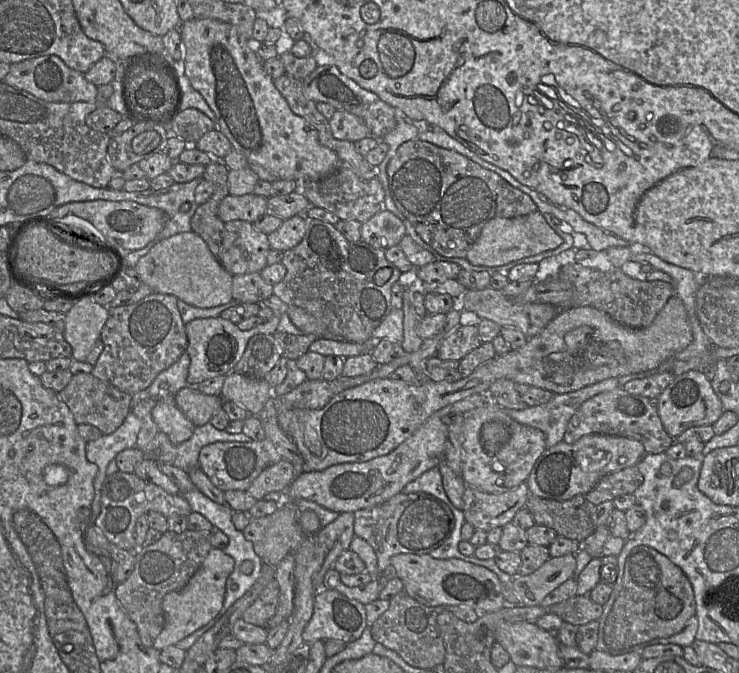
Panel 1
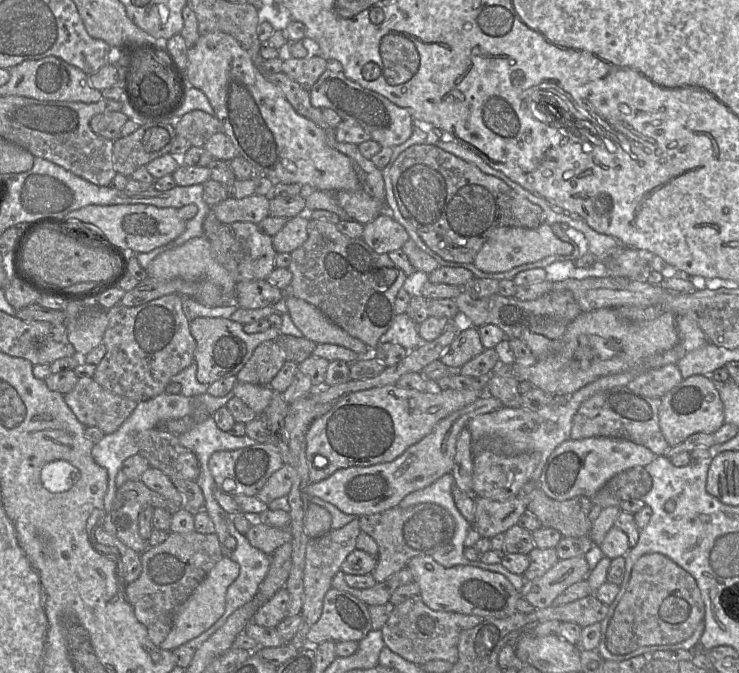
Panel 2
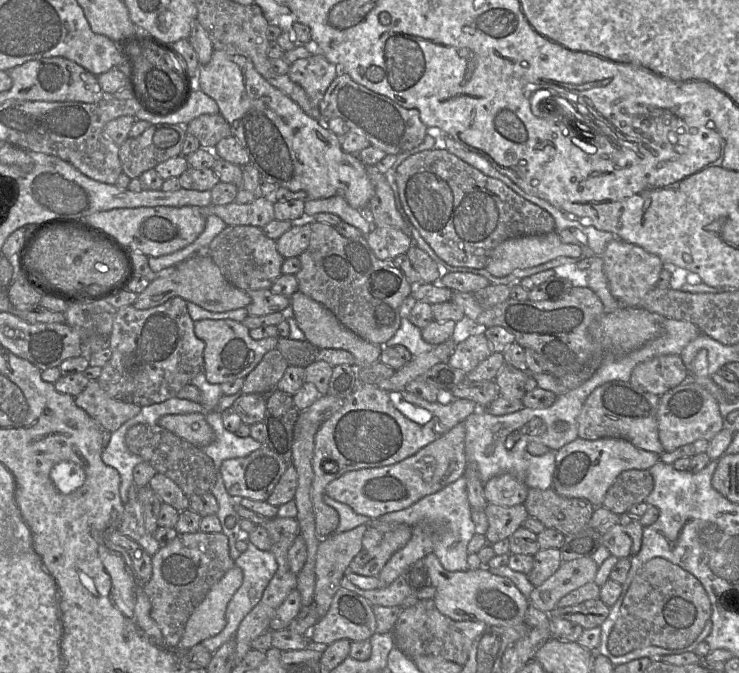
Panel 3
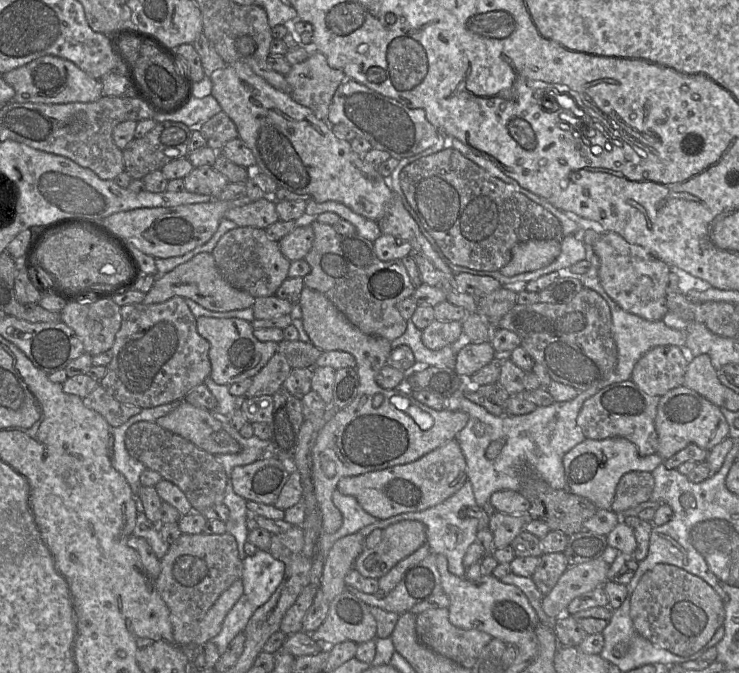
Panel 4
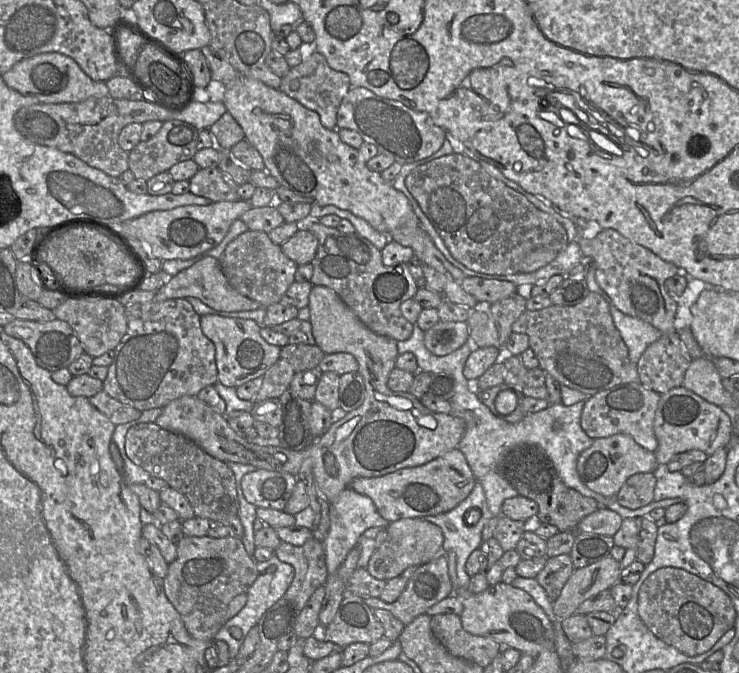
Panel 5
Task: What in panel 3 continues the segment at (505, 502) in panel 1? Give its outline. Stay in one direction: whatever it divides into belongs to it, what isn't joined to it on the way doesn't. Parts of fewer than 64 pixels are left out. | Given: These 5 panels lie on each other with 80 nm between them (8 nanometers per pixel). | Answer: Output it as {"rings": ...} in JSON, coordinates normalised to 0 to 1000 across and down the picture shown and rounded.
{"rings":[[[660,747],[654,759],[660,774],[656,799],[662,808],[687,801],[716,768],[709,749],[681,753]]]}

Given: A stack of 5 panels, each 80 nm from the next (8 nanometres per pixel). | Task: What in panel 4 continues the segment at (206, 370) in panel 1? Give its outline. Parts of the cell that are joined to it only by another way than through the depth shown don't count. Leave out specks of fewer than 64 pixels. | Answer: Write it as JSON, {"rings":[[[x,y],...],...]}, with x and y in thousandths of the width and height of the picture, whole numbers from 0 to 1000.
{"rings":[[[267,473],[267,493],[284,511],[284,562],[296,572],[311,574],[334,562],[342,562],[376,523],[376,510],[353,508],[342,498],[338,478],[322,473]]]}

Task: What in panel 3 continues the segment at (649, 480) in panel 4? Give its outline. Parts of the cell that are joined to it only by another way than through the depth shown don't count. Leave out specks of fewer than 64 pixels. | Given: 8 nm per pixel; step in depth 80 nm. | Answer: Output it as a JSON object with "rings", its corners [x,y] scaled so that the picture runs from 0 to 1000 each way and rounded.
{"rings":[[[846,698],[823,727],[815,752],[839,767],[857,750],[873,746],[884,725],[885,713],[878,698]]]}

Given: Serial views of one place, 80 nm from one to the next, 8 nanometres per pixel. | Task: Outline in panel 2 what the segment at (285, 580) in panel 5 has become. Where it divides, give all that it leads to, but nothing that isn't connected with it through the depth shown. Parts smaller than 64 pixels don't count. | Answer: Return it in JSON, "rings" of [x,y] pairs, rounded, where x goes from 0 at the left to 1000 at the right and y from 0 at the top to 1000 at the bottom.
{"rings":[[[311,770],[307,786],[319,802],[319,813],[313,820],[311,829],[323,838],[325,851],[307,875],[303,912],[281,936],[252,954],[250,960],[256,963],[267,964],[306,924],[318,906],[338,895],[365,844],[367,825],[341,811],[333,796],[319,786]]]}

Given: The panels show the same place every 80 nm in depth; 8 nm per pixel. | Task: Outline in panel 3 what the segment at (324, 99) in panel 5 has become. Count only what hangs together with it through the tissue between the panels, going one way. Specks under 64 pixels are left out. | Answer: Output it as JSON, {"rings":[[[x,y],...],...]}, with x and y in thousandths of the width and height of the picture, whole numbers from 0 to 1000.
{"rings":[[[421,80],[392,95],[388,110],[413,134],[422,156],[432,159],[444,129],[461,110],[461,103],[445,92],[438,82]]]}

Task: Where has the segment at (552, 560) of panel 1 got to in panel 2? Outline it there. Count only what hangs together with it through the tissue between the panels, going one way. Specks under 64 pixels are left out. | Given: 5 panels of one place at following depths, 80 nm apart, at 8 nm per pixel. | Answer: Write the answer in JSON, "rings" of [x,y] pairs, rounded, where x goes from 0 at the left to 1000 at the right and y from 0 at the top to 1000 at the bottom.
{"rings":[[[790,828],[756,831],[735,856],[712,863],[702,881],[725,905],[740,903],[771,869],[792,862],[798,848]]]}

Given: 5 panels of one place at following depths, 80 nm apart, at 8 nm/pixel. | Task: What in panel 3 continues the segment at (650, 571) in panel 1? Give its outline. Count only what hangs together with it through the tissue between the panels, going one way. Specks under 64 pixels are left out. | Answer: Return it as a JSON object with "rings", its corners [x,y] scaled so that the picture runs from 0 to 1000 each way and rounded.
{"rings":[[[899,829],[877,832],[854,865],[823,948],[829,975],[877,960],[922,964],[935,958],[962,920],[962,896],[949,865]]]}

